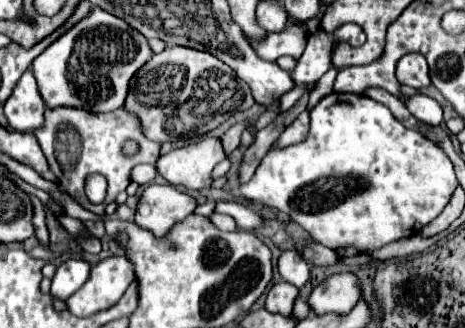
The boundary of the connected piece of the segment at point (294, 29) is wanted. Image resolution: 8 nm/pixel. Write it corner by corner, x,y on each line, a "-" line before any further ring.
288,17
288,27
282,33
268,33
264,41
252,41
252,47
266,61
276,61
282,55
298,59
306,47
306,25

